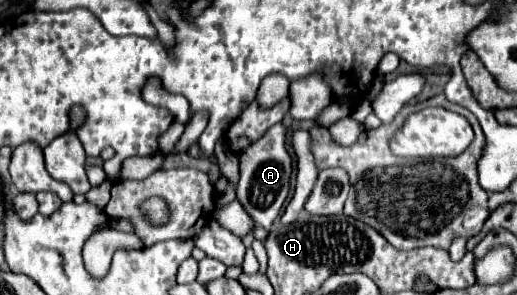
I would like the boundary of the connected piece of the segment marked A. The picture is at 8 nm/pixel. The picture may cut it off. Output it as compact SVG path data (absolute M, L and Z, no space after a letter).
M283 123L273 125L255 145L245 149L239 155L239 171L241 171L241 179L237 185L239 203L255 219L257 225L271 229L271 223L277 219L291 187L293 159L287 151L287 127Z

